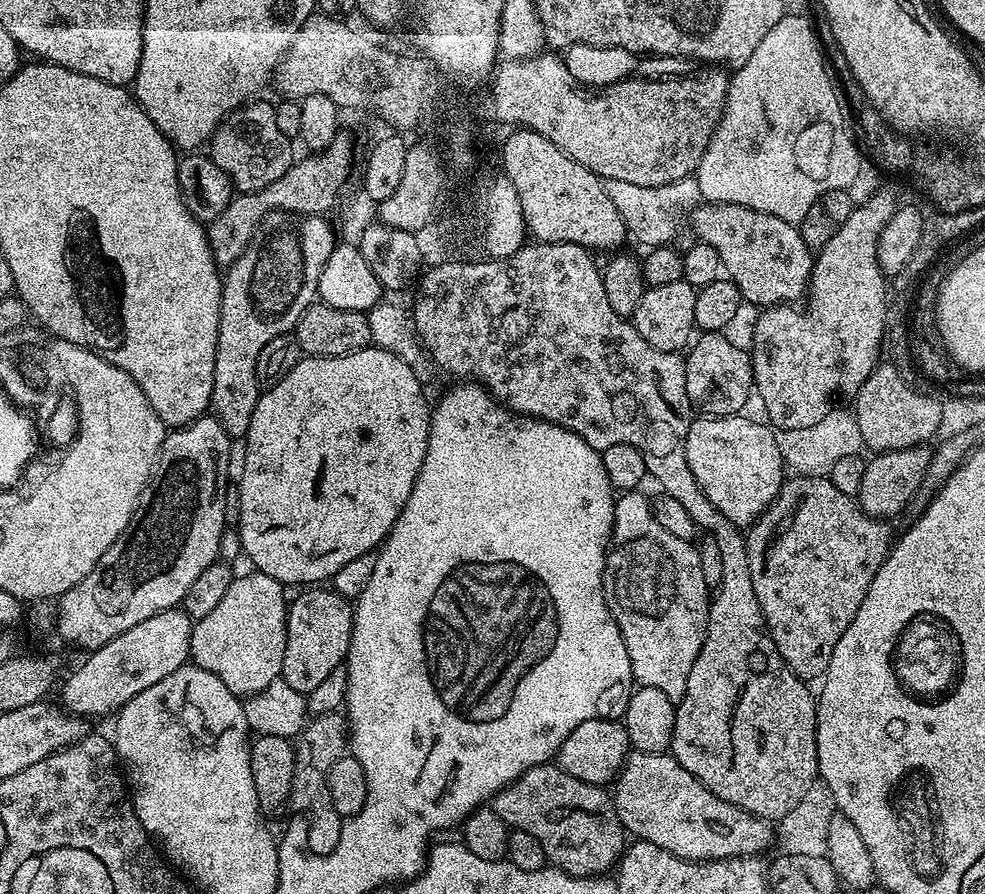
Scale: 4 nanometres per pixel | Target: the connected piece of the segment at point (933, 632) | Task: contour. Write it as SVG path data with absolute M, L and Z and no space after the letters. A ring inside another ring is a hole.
M920 608L920 612L912 612L912 616L900 624L900 632L888 640L888 672L892 672L892 680L896 680L896 688L900 688L904 700L912 700L912 704L920 704L920 708L944 708L948 700L956 700L956 692L964 688L964 676L968 676L964 632L960 632L944 612L936 612L936 608Z

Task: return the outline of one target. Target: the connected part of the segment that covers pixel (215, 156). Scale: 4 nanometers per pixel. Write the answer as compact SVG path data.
M256 98L237 108L216 128L210 141L210 155L214 163L226 170L232 179L232 187L237 193L260 192L270 187L282 174L292 169L293 141L282 130L278 130L278 122L274 119L275 107L267 104L264 98Z

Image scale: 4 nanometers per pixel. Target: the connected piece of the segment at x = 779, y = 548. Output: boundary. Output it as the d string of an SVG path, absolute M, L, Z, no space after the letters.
M793 475L785 479L779 494L769 504L768 509L747 529L744 545L750 558L750 578L754 582L754 594L758 594L758 606L762 606L764 621L768 627L770 638L778 650L778 654L790 666L795 676L799 676L805 682L819 681L830 666L830 654L834 654L834 646L838 646L838 638L846 634L846 626L854 622L854 614L858 614L858 606L862 606L862 598L866 598L866 590L870 590L870 582L874 582L874 574L884 565L884 560L891 552L894 543L894 535L887 528L887 523L881 522L875 516L867 516L860 509L859 503L853 497L842 494L838 486L827 475L825 476L802 476Z

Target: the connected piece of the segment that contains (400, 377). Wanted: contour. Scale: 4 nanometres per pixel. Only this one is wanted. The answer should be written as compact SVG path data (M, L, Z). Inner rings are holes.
M369 346L358 350L354 354L346 354L345 356L304 356L294 366L294 370L290 370L290 374L286 374L286 378L282 378L282 382L278 382L278 386L261 391L258 398L258 406L254 406L254 418L250 418L250 430L248 435L243 437L244 444L244 465L240 468L240 478L238 485L241 494L241 520L238 525L238 531L242 538L242 546L244 547L243 555L252 559L251 567L257 572L265 572L270 578L279 580L285 586L291 584L304 584L300 586L316 586L321 582L331 581L334 574L338 574L338 570L342 570L342 566L346 566L346 562L358 558L362 554L379 549L384 543L384 539L391 532L394 522L398 522L398 514L402 514L402 506L406 506L406 498L410 498L410 490L414 490L414 482L418 478L418 474L422 470L422 458L426 458L426 446L428 445L428 435L430 434L430 422L432 421L432 413L430 411L430 400L424 397L425 385L415 376L414 370L410 368L400 356L377 346Z

